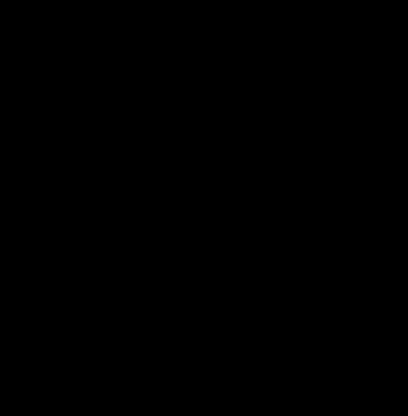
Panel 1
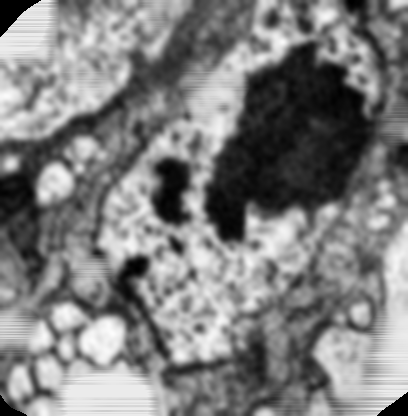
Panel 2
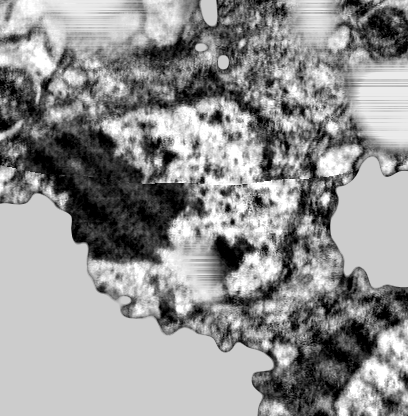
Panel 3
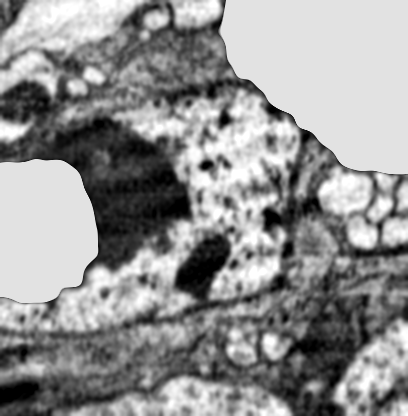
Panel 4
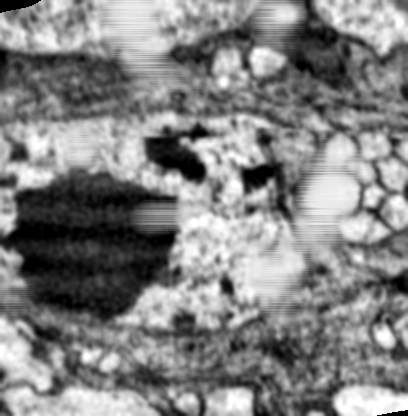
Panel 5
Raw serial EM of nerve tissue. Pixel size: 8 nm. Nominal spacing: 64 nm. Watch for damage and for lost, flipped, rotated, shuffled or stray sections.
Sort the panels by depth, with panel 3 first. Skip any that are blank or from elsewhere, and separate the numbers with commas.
3, 4, 5, 2

